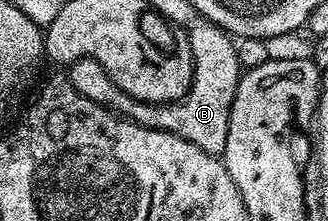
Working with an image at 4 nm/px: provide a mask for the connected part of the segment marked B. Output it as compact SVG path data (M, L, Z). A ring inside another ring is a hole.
M195 22L189 25L188 35L194 59L194 77L190 89L179 100L174 100L170 104L149 104L146 100L137 100L135 96L129 96L123 88L116 86L116 82L112 82L112 78L100 66L100 62L87 56L69 65L68 78L72 86L80 90L80 94L84 94L84 98L92 98L92 102L111 108L113 112L126 117L127 120L176 134L200 146L200 150L205 152L225 153L230 125L230 107L244 65L238 61L238 52L234 49L235 41L230 33L225 32L217 24Z

